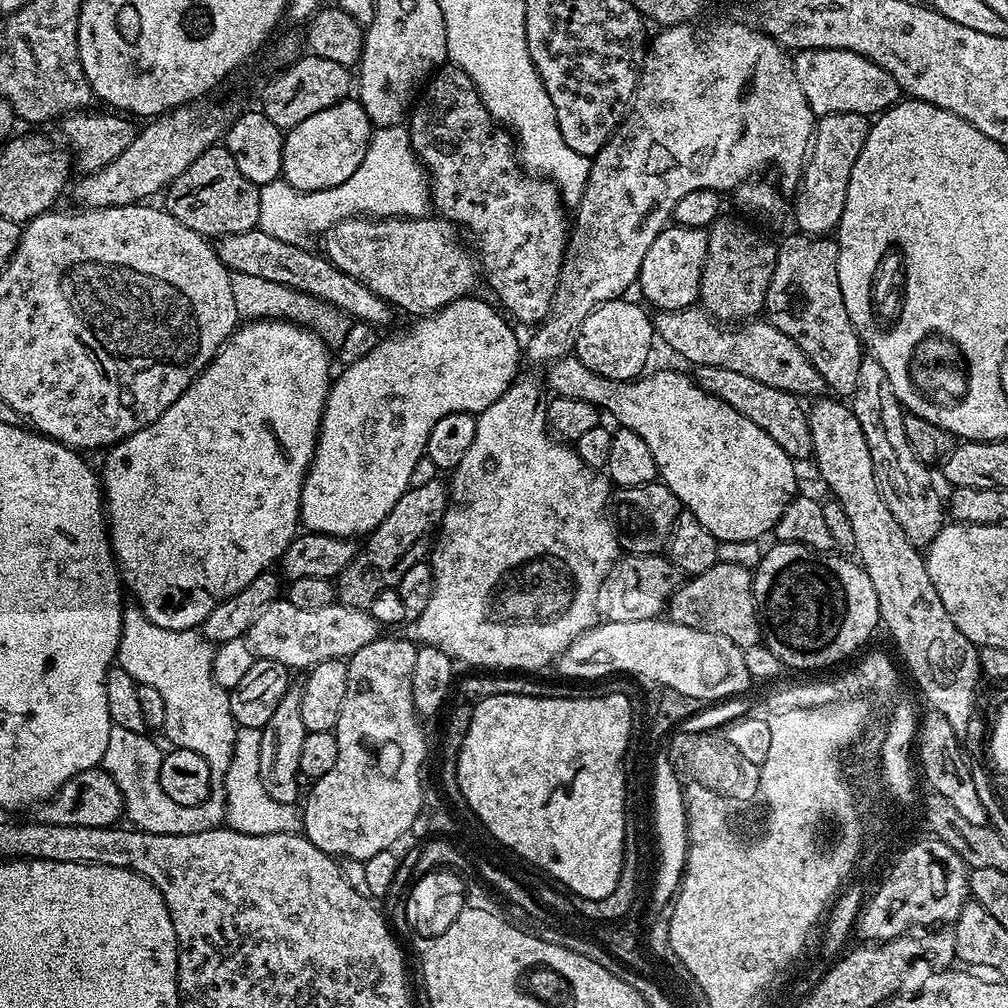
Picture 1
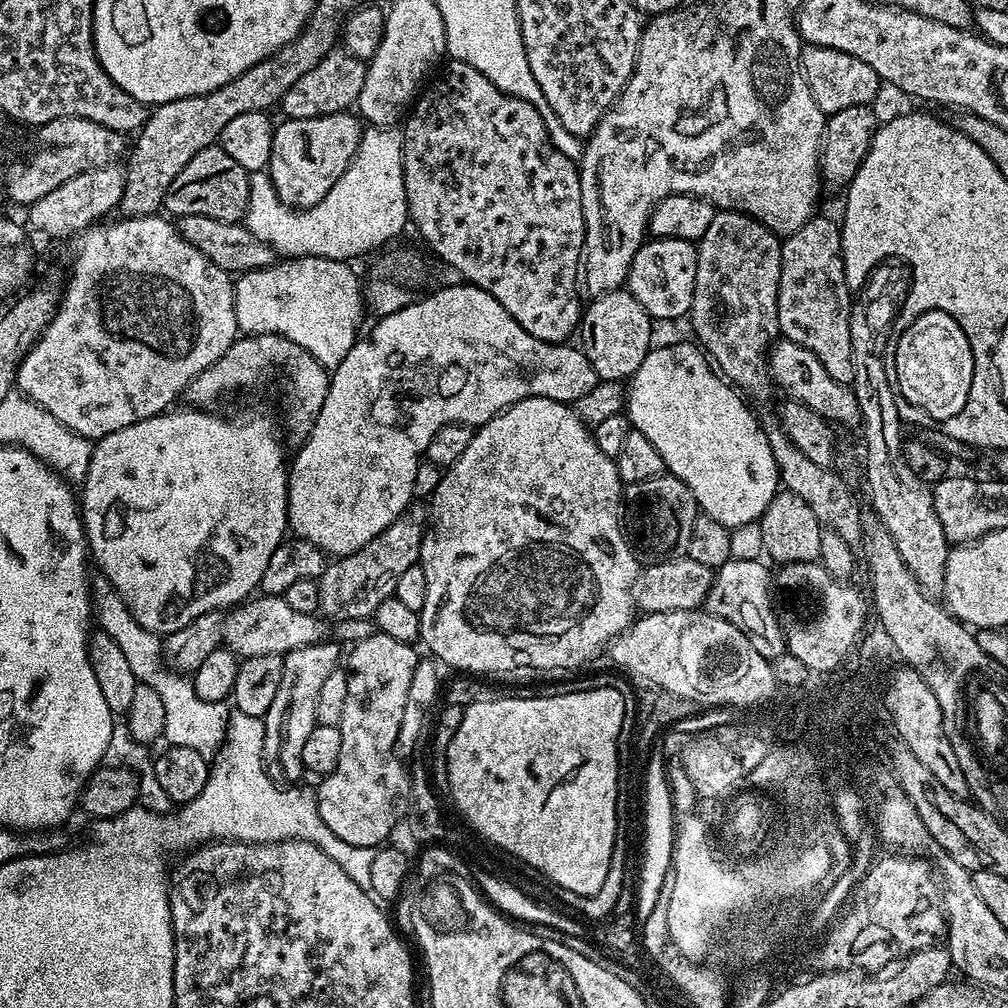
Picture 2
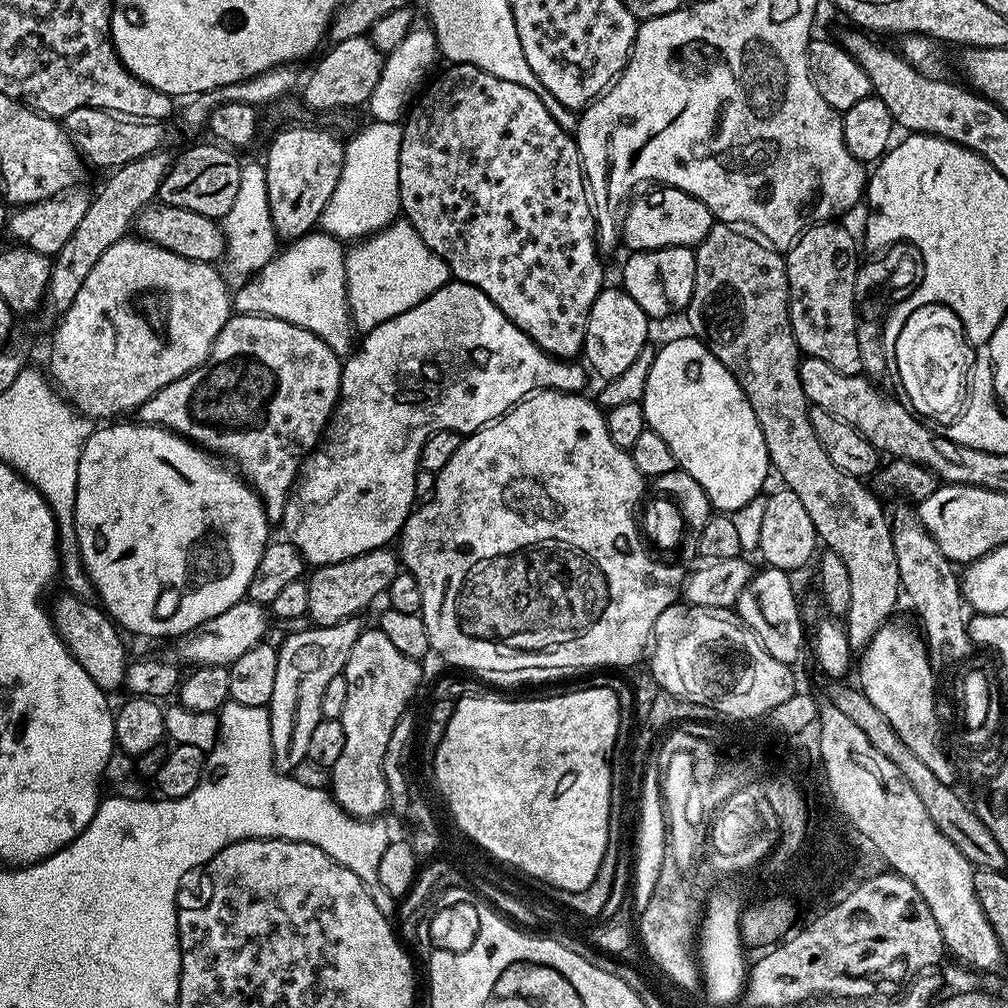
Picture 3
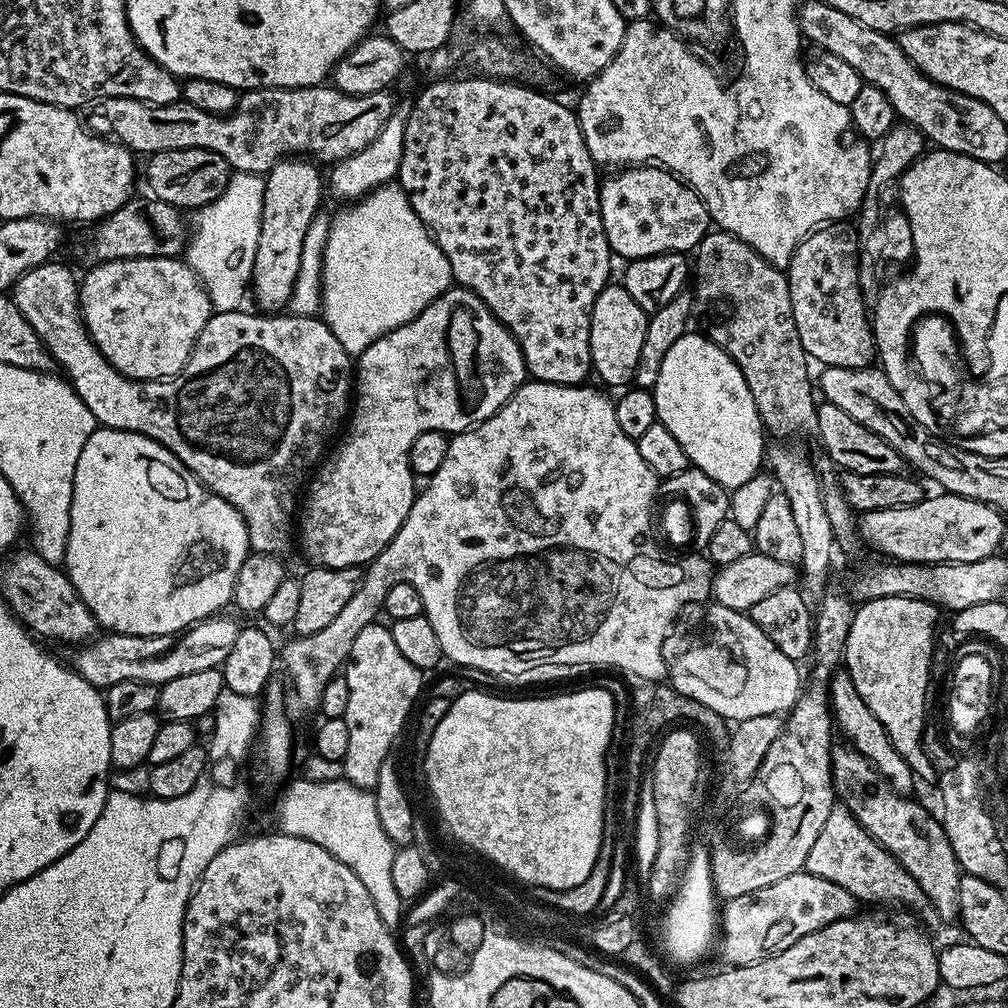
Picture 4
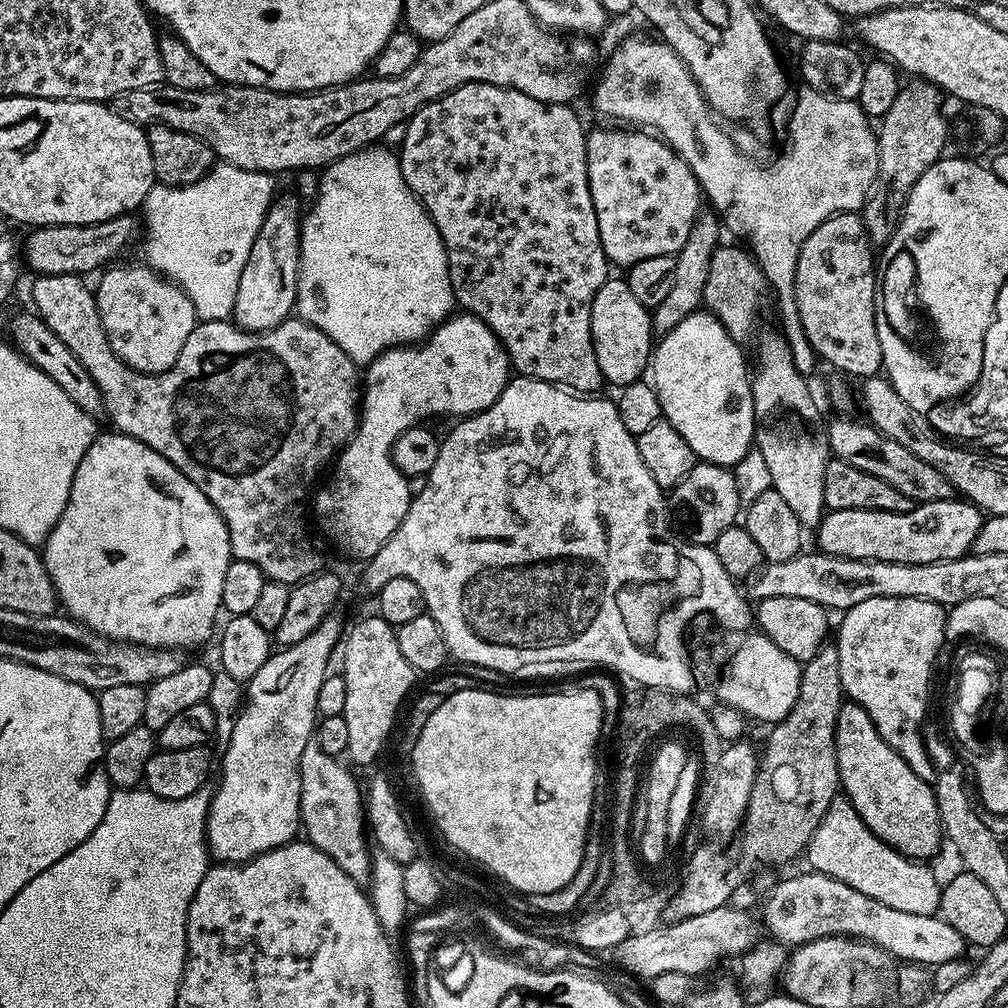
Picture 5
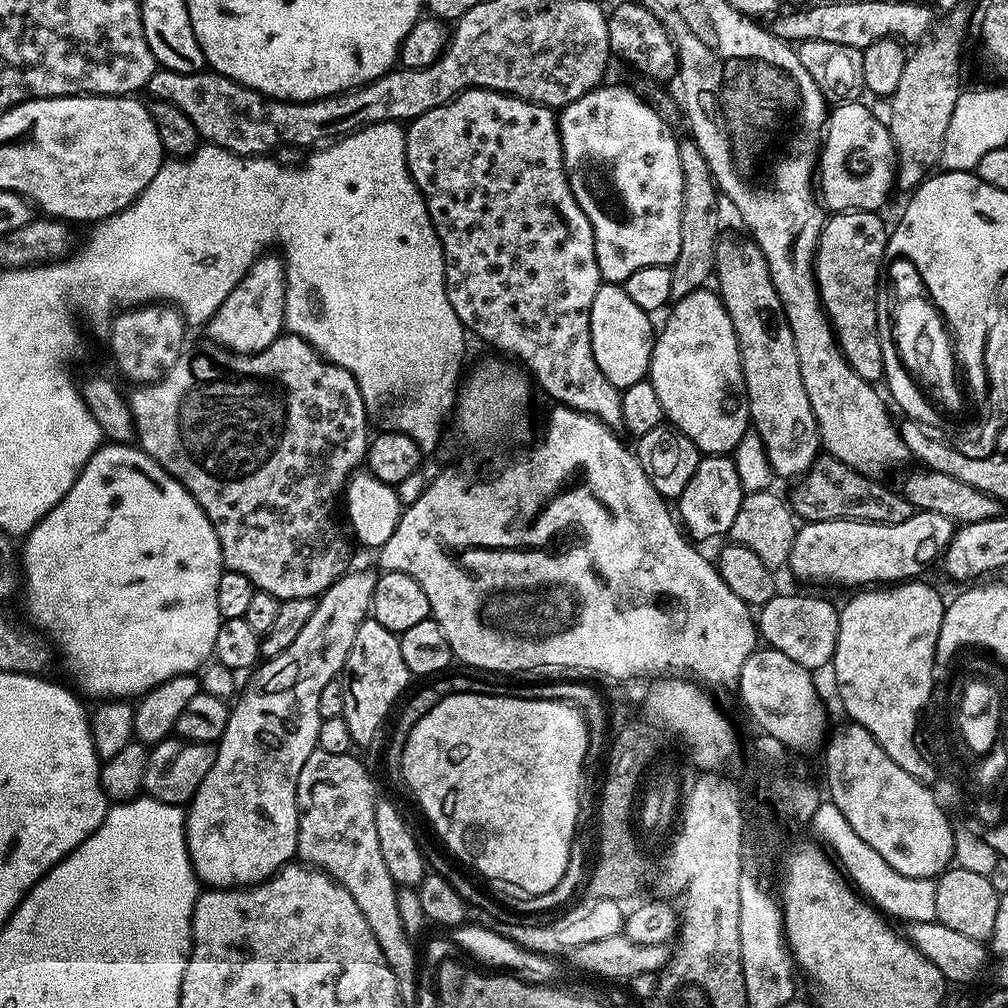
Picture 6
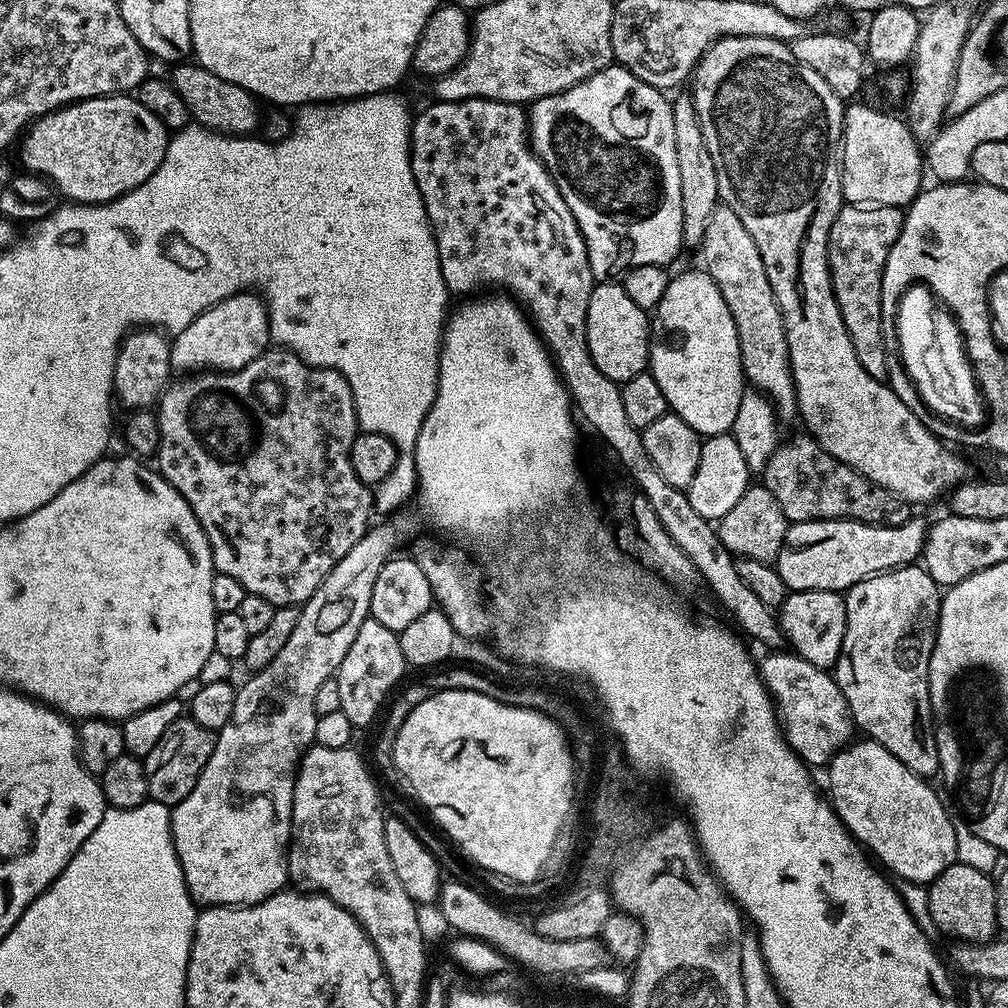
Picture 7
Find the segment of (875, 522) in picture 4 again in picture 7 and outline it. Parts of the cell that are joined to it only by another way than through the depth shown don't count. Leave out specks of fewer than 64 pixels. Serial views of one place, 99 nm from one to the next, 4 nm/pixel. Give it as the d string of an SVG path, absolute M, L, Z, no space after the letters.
M913 518L897 528L885 528L879 524L863 524L857 520L807 520L801 524L789 523L782 550L777 554L774 567L782 582L791 591L822 590L823 592L847 593L858 582L891 568L902 568L921 559L924 540L928 537L929 521Z

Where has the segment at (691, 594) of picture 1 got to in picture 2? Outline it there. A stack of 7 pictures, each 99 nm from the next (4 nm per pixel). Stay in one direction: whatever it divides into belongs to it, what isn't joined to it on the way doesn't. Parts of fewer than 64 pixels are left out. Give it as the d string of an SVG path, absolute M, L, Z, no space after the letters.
M763 559L727 560L715 573L712 589L708 591L706 610L741 628L759 652L775 658L786 652L786 637L774 603L774 576L771 571L768 573L767 566L769 567Z

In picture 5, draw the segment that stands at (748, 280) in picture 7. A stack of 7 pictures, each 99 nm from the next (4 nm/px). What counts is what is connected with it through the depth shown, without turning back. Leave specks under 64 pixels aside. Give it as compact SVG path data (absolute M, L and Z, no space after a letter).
M761 331L759 335L755 337L754 345L756 344L756 364L754 360L754 371L751 373L750 379L752 382L752 401L754 402L754 412L755 412L755 437L754 446L762 454L766 461L766 466L769 467L770 478L772 488L778 494L782 495L790 510L794 511L795 517L798 518L801 527L805 529L814 530L819 527L820 521L824 518L826 514L826 509L824 507L825 500L825 467L827 466L829 460L831 460L832 455L829 450L829 440L828 433L826 431L826 424L824 418L821 418L818 406L815 400L812 398L812 392L808 389L809 381L802 374L798 374L798 370L794 366L794 358L790 354L787 342L784 341L783 335L779 331L776 332L764 332Z

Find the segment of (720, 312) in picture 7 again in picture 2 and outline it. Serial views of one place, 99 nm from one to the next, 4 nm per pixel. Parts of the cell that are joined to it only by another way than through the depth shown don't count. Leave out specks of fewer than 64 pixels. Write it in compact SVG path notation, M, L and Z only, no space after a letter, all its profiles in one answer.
M668 344L648 351L642 366L638 366L626 384L628 423L650 438L658 454L662 454L665 469L690 486L703 515L722 522L729 530L757 523L781 487L765 425L756 421L755 414L744 405L745 397L713 367L709 357L692 344Z

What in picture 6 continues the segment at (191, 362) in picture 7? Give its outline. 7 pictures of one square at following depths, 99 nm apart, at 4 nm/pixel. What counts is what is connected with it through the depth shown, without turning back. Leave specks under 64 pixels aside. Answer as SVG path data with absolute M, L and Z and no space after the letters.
M261 255L246 270L246 274L226 294L222 306L209 318L206 331L207 339L231 352L241 352L249 356L251 352L266 350L285 331L286 309L288 306L288 282L286 264L279 255Z

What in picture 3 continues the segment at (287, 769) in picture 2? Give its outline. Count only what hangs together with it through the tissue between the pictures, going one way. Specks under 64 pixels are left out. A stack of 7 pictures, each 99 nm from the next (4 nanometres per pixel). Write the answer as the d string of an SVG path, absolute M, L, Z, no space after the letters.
M359 619L343 620L329 628L307 626L301 632L292 632L281 644L278 644L278 670L285 677L297 676L296 680L296 713L292 716L292 737L288 740L288 760L292 764L305 763L308 760L310 734L318 727L318 722L324 719L322 714L322 694L334 677L341 675L346 666L346 658L350 658L350 650L354 650L354 642L358 642L362 631Z

